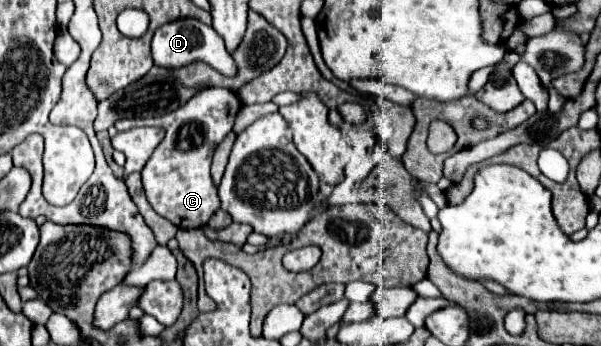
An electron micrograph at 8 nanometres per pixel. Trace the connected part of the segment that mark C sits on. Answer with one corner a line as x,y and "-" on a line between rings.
220,87
202,89
196,93
184,107
156,117
156,119
122,119
116,121
118,131
128,131
134,127
162,127
166,137
154,149
154,155
148,159
146,167
142,169
142,185
152,209
174,223
176,227
202,227
208,219
218,211
220,201
216,187
210,177
210,161
216,145
226,137
226,133
234,125
234,117
240,109
238,97

